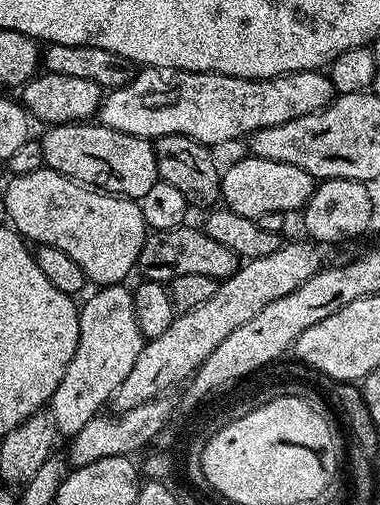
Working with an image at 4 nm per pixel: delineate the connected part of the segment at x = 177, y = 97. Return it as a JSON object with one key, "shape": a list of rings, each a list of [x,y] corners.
{"shape":[[[148,66],[139,69],[128,85],[109,91],[98,107],[97,121],[103,126],[131,134],[137,138],[157,140],[166,134],[182,134],[206,147],[216,148],[233,138],[245,139],[260,128],[288,124],[300,116],[322,110],[336,97],[329,73],[322,70],[297,70],[291,74],[277,74],[275,78],[237,78],[227,74],[196,74],[193,70]]]}

